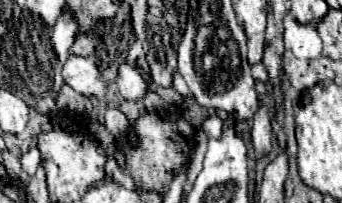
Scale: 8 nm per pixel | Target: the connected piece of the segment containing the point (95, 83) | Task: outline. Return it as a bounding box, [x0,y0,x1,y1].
[62,55,106,99]

